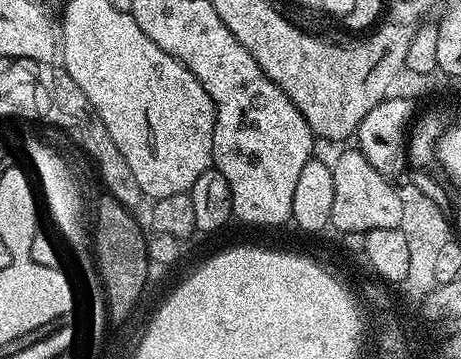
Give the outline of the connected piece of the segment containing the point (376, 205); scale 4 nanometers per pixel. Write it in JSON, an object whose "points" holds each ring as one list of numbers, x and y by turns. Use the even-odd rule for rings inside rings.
{"points":[[342,151,332,159,332,217,330,227,335,232,368,232,372,229,392,229,401,225,401,197,398,187,387,176,381,175,363,157,361,151]]}

